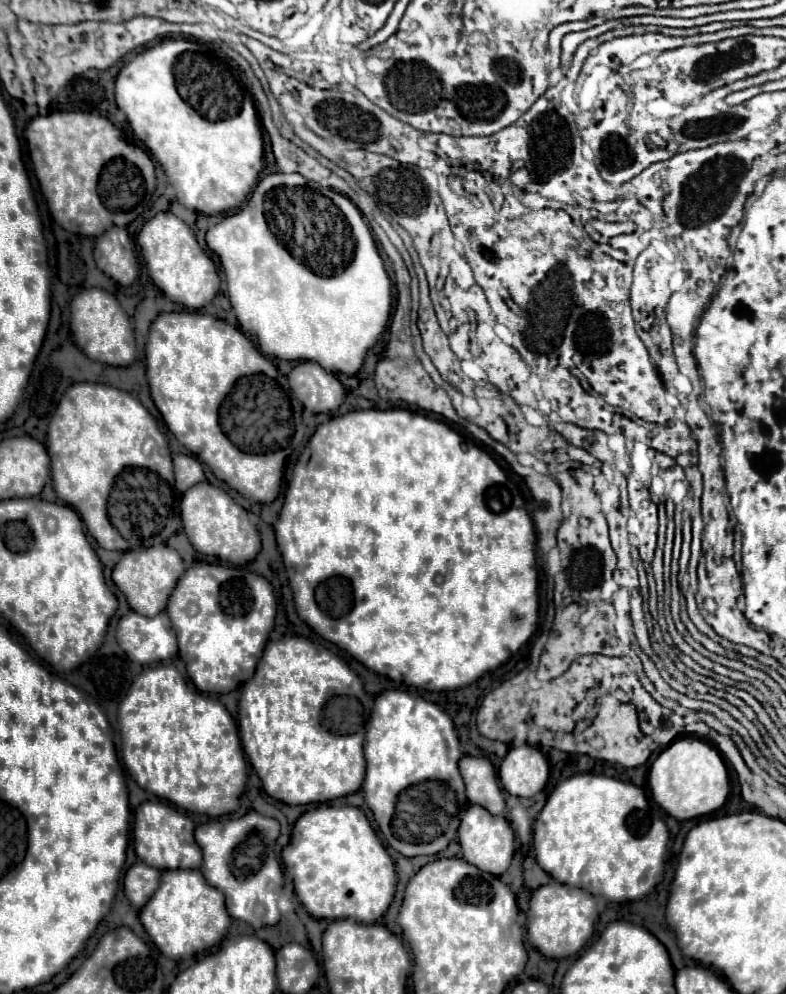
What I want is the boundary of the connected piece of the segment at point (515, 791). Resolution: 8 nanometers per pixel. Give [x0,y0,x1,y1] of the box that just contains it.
[499,745,549,797]

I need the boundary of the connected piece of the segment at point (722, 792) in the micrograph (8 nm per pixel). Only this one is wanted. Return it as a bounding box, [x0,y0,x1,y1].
[649,737,729,821]

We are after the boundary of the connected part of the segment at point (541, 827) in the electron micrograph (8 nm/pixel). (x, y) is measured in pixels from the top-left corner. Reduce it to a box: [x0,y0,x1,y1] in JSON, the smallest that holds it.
[535,773,669,901]

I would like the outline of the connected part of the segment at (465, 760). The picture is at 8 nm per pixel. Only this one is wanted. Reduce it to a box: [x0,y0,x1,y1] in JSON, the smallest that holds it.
[459,755,505,815]

